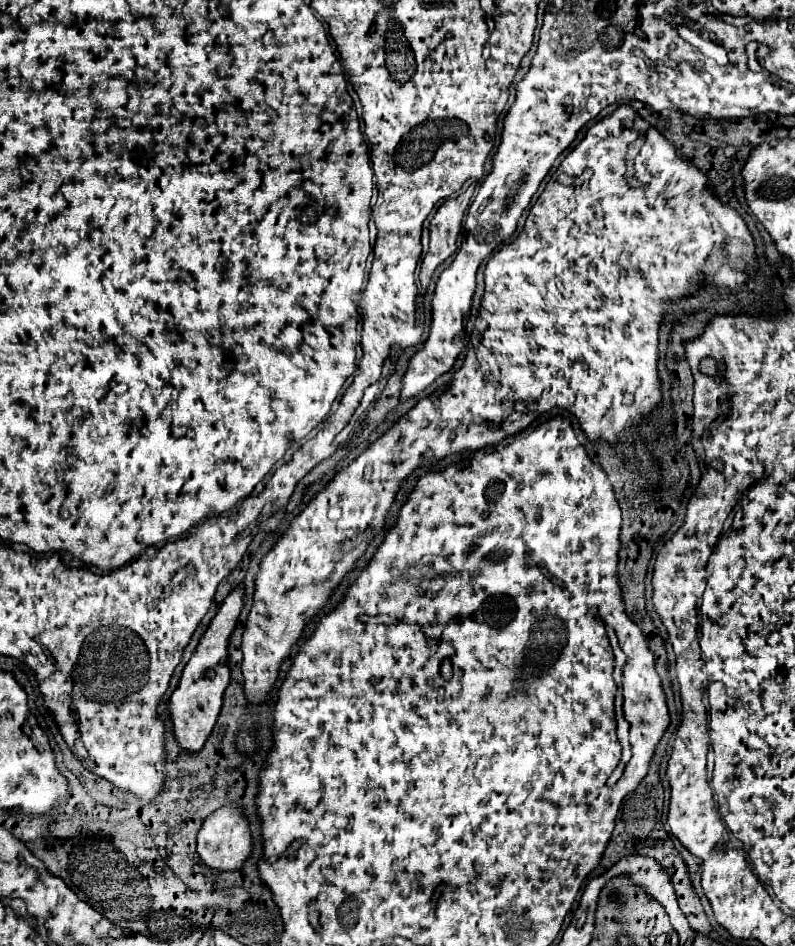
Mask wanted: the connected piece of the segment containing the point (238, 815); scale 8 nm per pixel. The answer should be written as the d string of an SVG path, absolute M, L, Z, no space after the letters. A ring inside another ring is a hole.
M224 805L202 823L202 829L198 833L198 855L208 867L220 871L240 871L244 863L252 857L252 853L254 841L250 821L246 819L244 809L238 809L238 805Z

